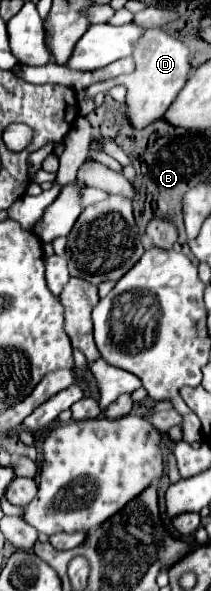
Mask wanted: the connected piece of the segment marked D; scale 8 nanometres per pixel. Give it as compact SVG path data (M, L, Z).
M162 27L148 29L136 45L136 53L134 53L136 71L130 75L118 77L118 79L93 84L87 89L77 92L77 100L81 102L87 98L95 97L100 92L106 93L115 85L126 85L126 89L128 89L128 95L126 95L128 119L132 121L132 125L136 125L136 129L142 129L142 127L154 123L156 119L160 119L166 113L166 109L170 107L170 103L176 99L180 89L186 85L188 73L190 73L188 55L190 55L190 49L178 37L170 35Z

